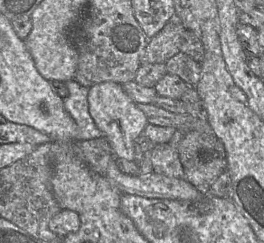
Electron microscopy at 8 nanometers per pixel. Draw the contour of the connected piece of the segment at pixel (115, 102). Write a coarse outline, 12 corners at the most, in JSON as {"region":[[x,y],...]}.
{"region":[[121,84],[89,88],[89,113],[115,157],[135,159],[146,115]]}

